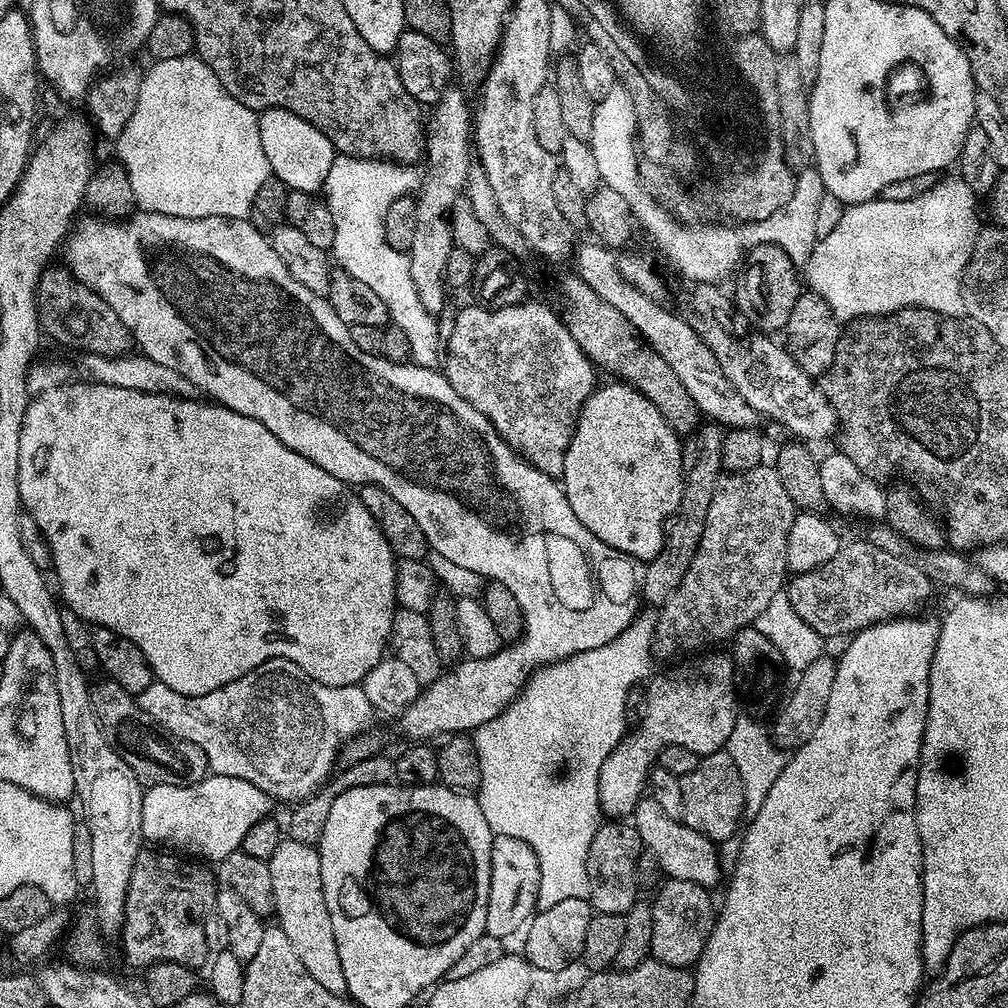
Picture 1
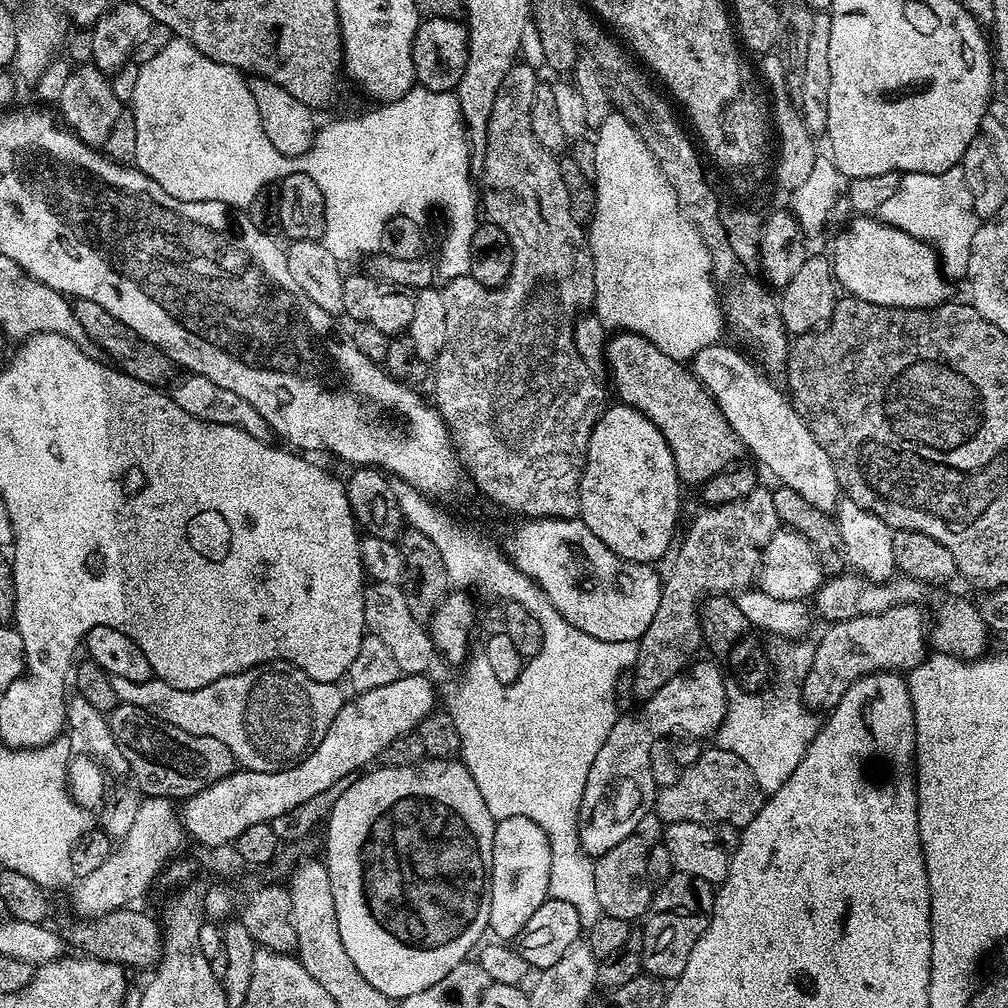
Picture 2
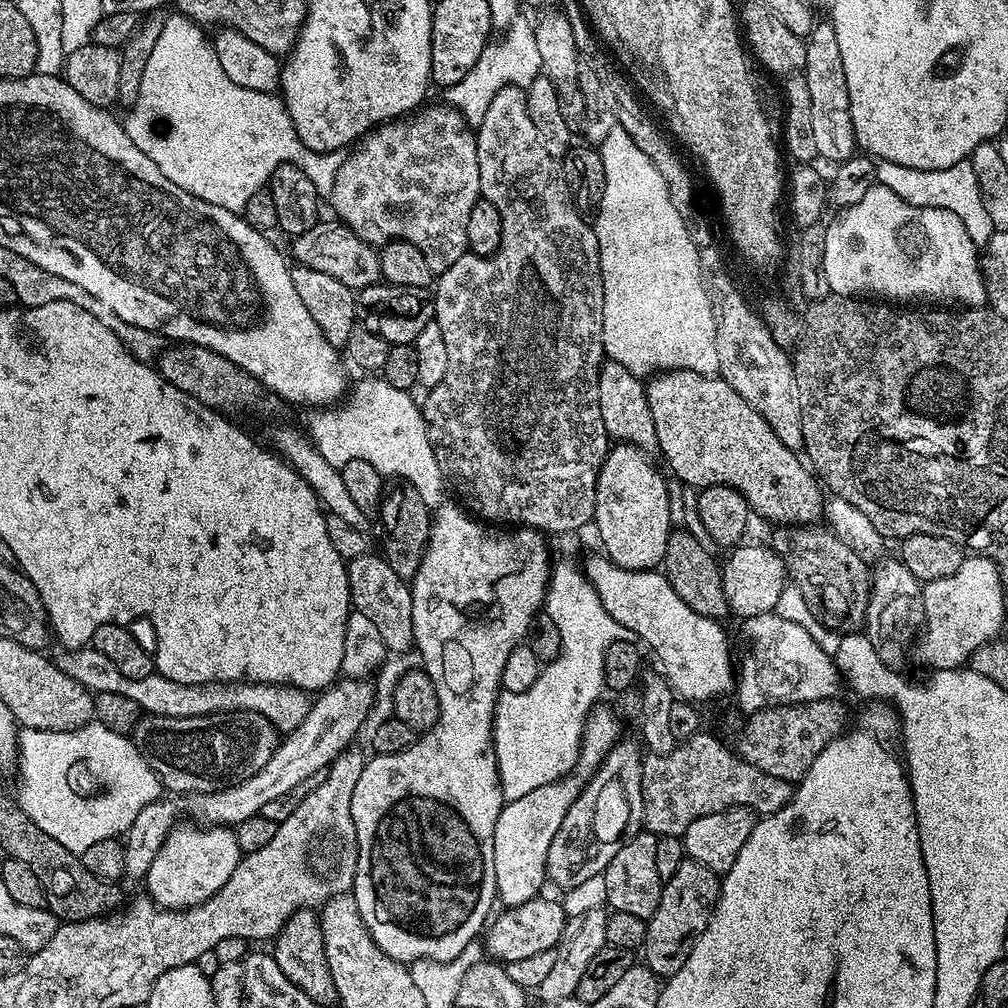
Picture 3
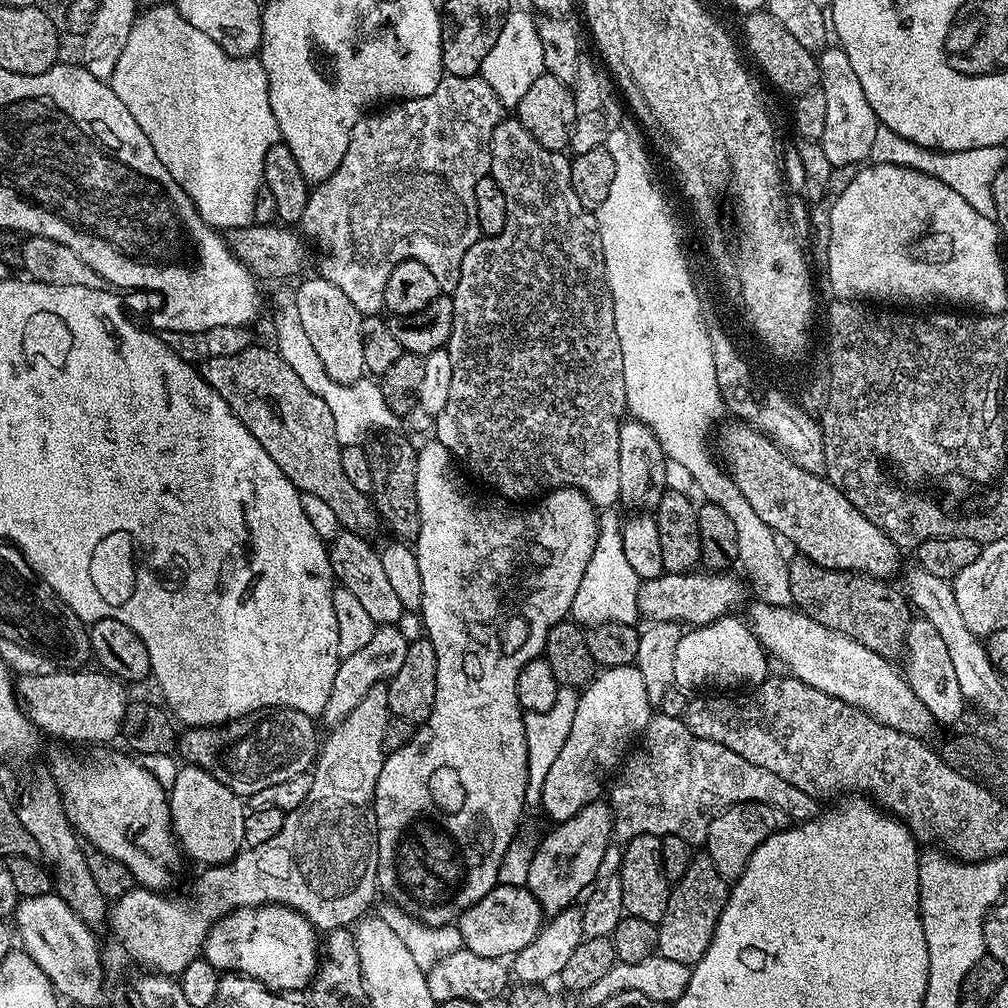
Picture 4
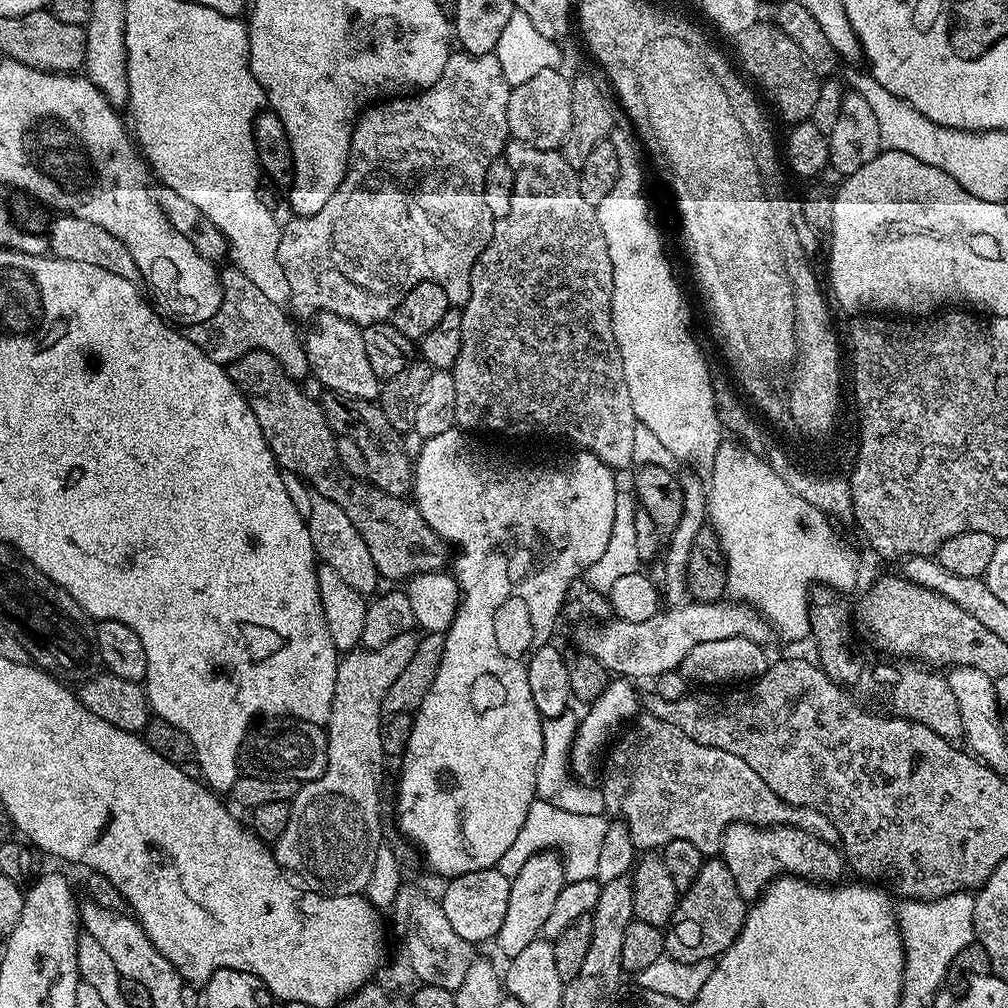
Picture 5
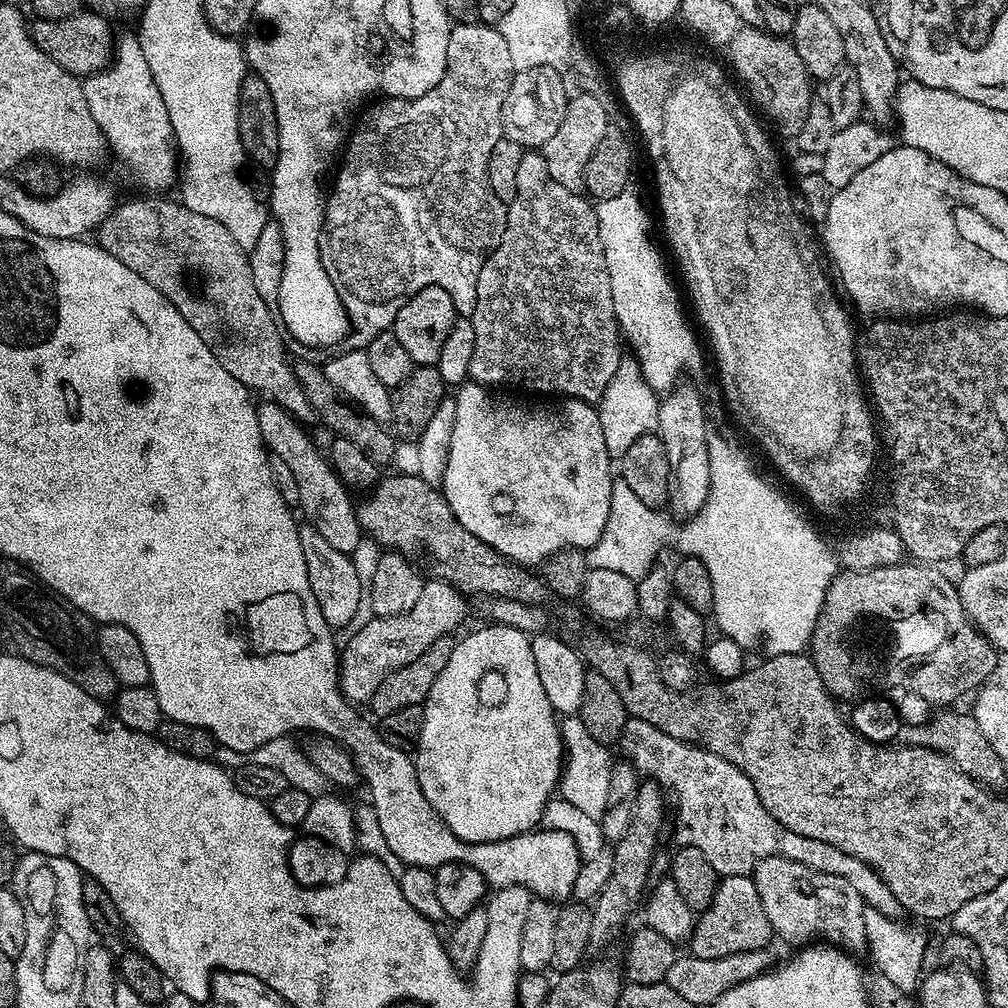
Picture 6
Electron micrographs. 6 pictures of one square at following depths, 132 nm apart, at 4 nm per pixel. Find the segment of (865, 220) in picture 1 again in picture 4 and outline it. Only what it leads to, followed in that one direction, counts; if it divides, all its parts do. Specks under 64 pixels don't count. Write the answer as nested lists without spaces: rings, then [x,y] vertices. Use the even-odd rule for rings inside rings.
[[[880,126],[874,134],[874,146],[870,146],[868,160],[874,164],[893,164],[910,170],[918,170],[922,174],[930,174],[946,182],[950,190],[962,194],[962,198],[966,198],[966,202],[970,202],[970,206],[974,206],[978,214],[994,217],[994,198],[990,194],[990,186],[994,182],[994,174],[998,174],[998,170],[1005,167],[1004,151],[1005,149],[1001,146],[982,146],[978,150],[941,152],[934,148],[918,146],[894,134],[894,130]]]

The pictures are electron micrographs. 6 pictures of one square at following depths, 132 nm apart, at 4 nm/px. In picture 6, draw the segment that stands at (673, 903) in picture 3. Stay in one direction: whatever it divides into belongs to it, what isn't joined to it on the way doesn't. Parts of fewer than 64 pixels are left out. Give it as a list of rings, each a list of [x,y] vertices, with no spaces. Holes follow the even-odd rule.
[[[751,875],[726,876],[717,883],[710,906],[696,916],[690,952],[698,958],[726,958],[730,954],[767,948],[770,944],[768,939],[773,939],[773,936],[766,910],[762,910],[762,898],[758,898]]]

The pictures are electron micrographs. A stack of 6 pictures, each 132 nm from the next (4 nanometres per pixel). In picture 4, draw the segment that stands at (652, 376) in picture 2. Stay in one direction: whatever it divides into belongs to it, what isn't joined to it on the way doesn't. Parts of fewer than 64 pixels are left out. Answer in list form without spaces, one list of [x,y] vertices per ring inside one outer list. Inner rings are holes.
[[[733,419],[733,424],[719,425],[720,428],[720,454],[719,459],[735,486],[742,492],[743,498],[750,502],[754,510],[768,527],[772,528],[777,537],[789,540],[796,547],[795,551],[801,556],[807,556],[818,566],[830,570],[842,570],[843,572],[861,572],[863,576],[874,576],[878,580],[887,581],[888,576],[896,572],[900,564],[901,549],[887,536],[866,514],[862,514],[823,475],[816,475],[796,466],[787,454],[775,444],[769,436],[763,436],[759,430],[743,419]]]

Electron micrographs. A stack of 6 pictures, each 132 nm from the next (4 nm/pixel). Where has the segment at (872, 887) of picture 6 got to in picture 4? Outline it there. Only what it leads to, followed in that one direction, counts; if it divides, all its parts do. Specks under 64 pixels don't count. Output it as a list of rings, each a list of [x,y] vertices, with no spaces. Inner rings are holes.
[[[659,714],[652,716],[630,755],[619,765],[611,788],[614,832],[624,842],[633,840],[638,834],[654,834],[661,838],[677,836],[693,846],[703,845],[708,839],[708,808],[723,810],[750,802],[762,802],[782,810],[796,822],[817,819],[822,812],[821,801],[806,794],[806,790],[798,790],[798,786],[790,786],[790,782],[778,778],[778,774],[770,774],[770,770],[762,770],[762,766],[754,766],[754,762],[738,758],[734,750],[726,750],[726,746],[718,746],[718,742],[706,742],[706,738],[698,738],[685,726],[683,719]]]

